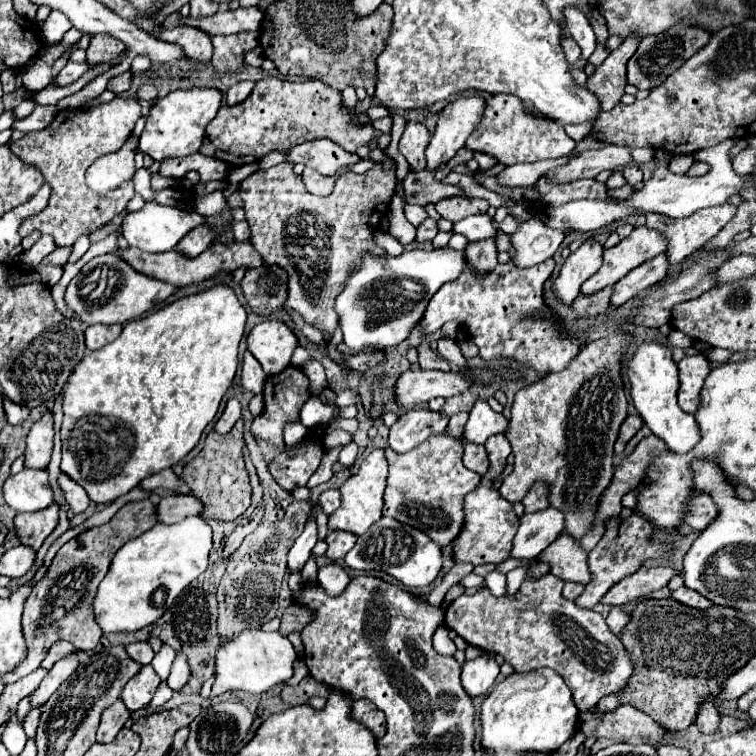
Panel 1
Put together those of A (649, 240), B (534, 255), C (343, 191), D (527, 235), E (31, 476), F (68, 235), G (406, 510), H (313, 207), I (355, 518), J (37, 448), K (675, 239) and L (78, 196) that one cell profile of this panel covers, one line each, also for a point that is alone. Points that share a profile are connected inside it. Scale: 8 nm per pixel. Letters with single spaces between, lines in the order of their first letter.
A
B D
C H
E
F L
G
I
J
K

